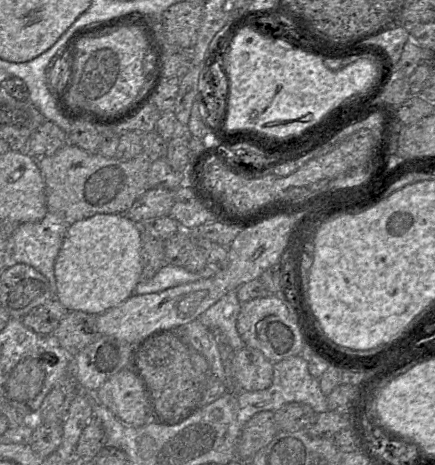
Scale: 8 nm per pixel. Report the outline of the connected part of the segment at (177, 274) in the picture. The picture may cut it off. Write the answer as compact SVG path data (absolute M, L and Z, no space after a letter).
M165 265L149 281L140 281L134 293L151 294L199 279L209 278L221 269L219 266L205 266L198 272L190 272L183 267Z

